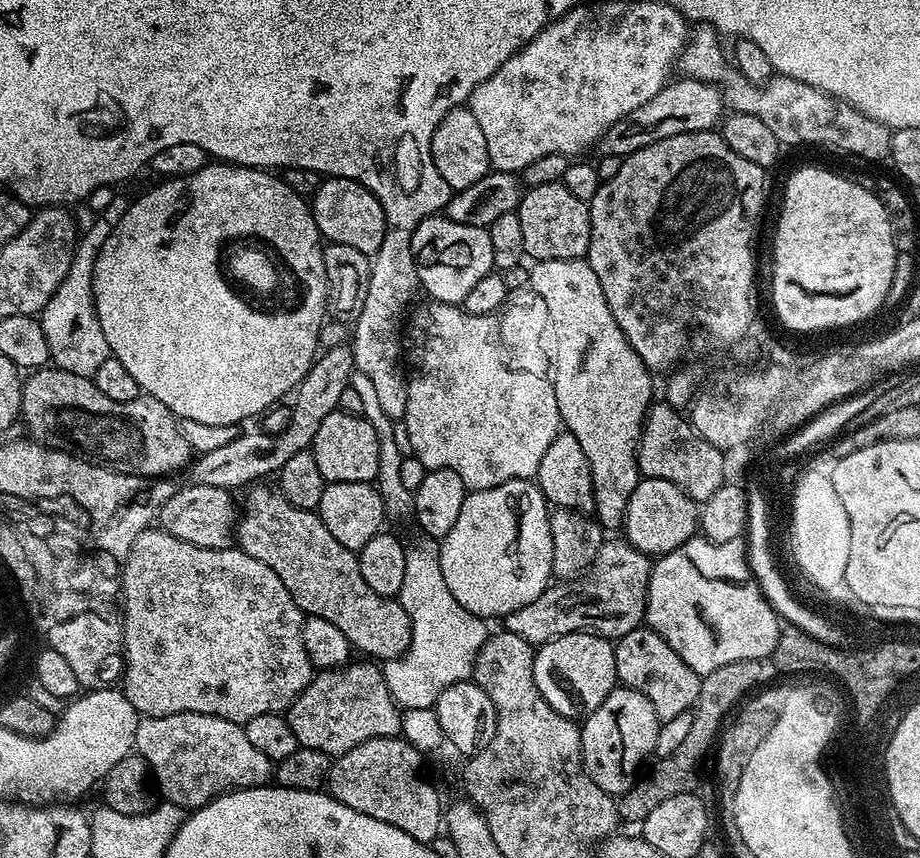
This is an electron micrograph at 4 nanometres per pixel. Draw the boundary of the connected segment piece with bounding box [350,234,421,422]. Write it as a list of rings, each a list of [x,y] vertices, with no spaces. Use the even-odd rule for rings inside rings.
[[[389,234],[374,253],[370,286],[366,286],[366,302],[362,314],[351,325],[350,347],[355,369],[366,374],[378,393],[386,414],[395,422],[403,421],[406,414],[408,381],[400,365],[400,331],[405,331],[406,317],[413,307],[412,299],[421,291],[416,257],[412,255],[412,237]],[[408,307],[409,312],[408,312]],[[404,315],[405,320],[404,320]]]

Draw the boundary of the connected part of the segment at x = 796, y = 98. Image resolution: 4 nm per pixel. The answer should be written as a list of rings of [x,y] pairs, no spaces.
[[[700,26],[691,33],[690,39],[680,51],[678,72],[681,77],[701,80],[717,85],[725,105],[732,112],[754,114],[766,122],[766,127],[778,138],[781,145],[817,144],[820,148],[833,148],[848,156],[861,156],[864,160],[880,160],[892,151],[892,132],[882,122],[862,114],[847,100],[827,96],[822,90],[806,82],[798,82],[789,76],[773,75],[764,84],[750,82],[724,57],[721,37],[716,29]]]

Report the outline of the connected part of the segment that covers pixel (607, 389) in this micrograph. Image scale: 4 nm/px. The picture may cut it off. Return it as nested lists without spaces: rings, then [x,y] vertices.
[[[587,259],[535,261],[530,268],[530,288],[531,291],[540,295],[542,302],[546,302],[550,336],[551,339],[552,336],[556,339],[556,376],[553,375],[551,377],[551,382],[556,391],[556,397],[558,398],[558,410],[560,411],[563,427],[567,429],[567,431],[572,432],[574,438],[578,438],[578,442],[582,445],[582,450],[585,452],[586,458],[590,462],[590,474],[594,478],[594,498],[596,499],[595,519],[599,521],[605,529],[619,529],[624,523],[624,515],[626,514],[626,506],[630,502],[630,494],[634,494],[634,490],[640,485],[642,479],[640,467],[636,461],[636,449],[640,446],[640,432],[644,429],[644,418],[648,415],[648,409],[651,408],[654,403],[654,397],[652,397],[653,373],[644,365],[642,358],[638,358],[638,354],[634,354],[634,346],[630,346],[626,334],[622,334],[622,330],[618,326],[618,322],[614,318],[614,314],[606,302],[606,294],[602,294],[602,286],[598,283],[598,274],[594,274],[594,270],[588,264]]]

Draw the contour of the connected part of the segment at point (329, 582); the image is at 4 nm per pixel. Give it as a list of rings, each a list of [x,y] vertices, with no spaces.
[[[262,486],[249,487],[244,504],[242,500],[243,515],[239,517],[234,529],[235,543],[243,552],[250,554],[250,558],[266,562],[266,566],[270,566],[270,570],[274,570],[274,574],[282,578],[282,586],[290,590],[290,598],[294,598],[294,602],[305,617],[317,616],[326,618],[326,622],[334,622],[334,626],[338,626],[338,630],[346,634],[346,638],[357,653],[365,652],[368,655],[365,657],[375,658],[380,662],[403,655],[411,642],[411,618],[399,601],[391,596],[374,594],[374,590],[366,586],[356,561],[357,553],[342,546],[342,542],[338,542],[338,538],[334,538],[334,534],[326,530],[322,518],[315,511],[294,506],[279,490],[272,489],[271,492],[268,488],[258,487]]]

